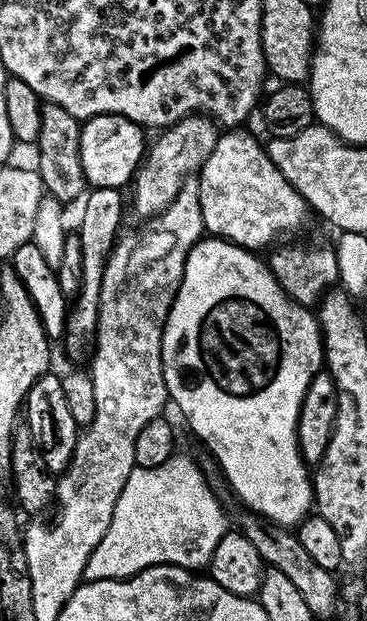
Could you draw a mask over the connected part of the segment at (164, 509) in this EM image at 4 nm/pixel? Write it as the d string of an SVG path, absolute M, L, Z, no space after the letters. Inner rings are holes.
M176 454L156 468L137 466L132 470L125 482L125 490L121 490L121 498L117 498L117 506L113 506L109 530L105 530L105 538L97 542L83 574L87 580L126 580L153 564L175 564L179 568L203 570L210 565L217 542L221 542L228 530L227 516L206 474L189 457Z

